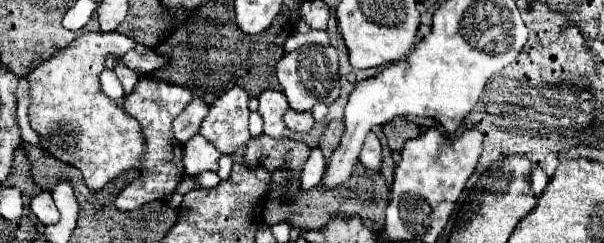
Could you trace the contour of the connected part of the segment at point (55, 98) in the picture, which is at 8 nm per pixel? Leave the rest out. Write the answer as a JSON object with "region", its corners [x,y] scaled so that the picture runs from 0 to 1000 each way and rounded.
{"region":[[[142,132],[46,313],[53,395],[46,477],[53,535],[73,568],[66,609],[86,650],[126,683],[136,708],[142,765],[152,782],[166,782],[209,700],[228,700],[228,650],[238,634],[232,519],[195,444],[192,412],[172,395],[162,337],[172,247],[179,230],[205,230],[222,189],[222,165],[195,132]]]}

